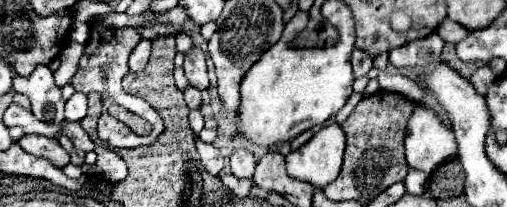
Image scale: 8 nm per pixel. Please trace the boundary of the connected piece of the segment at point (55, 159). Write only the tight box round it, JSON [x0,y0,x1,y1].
[19,135,69,167]

